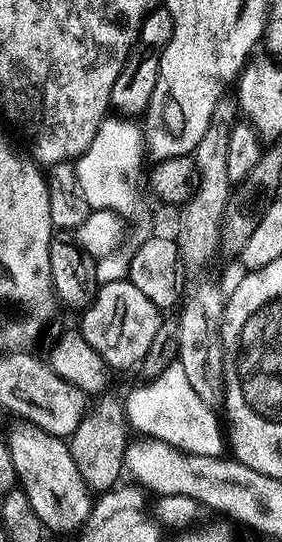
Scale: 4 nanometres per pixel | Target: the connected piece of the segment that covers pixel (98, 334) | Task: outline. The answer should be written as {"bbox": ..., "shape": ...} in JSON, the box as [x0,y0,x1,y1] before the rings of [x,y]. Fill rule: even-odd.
{"bbox":[80,280,164,371],"shape":[[[128,280],[122,282],[103,281],[98,287],[98,295],[88,309],[81,311],[80,329],[84,340],[100,352],[100,356],[110,366],[111,371],[130,370],[141,367],[152,340],[156,337],[156,328],[164,321],[156,304],[140,292]]]}

